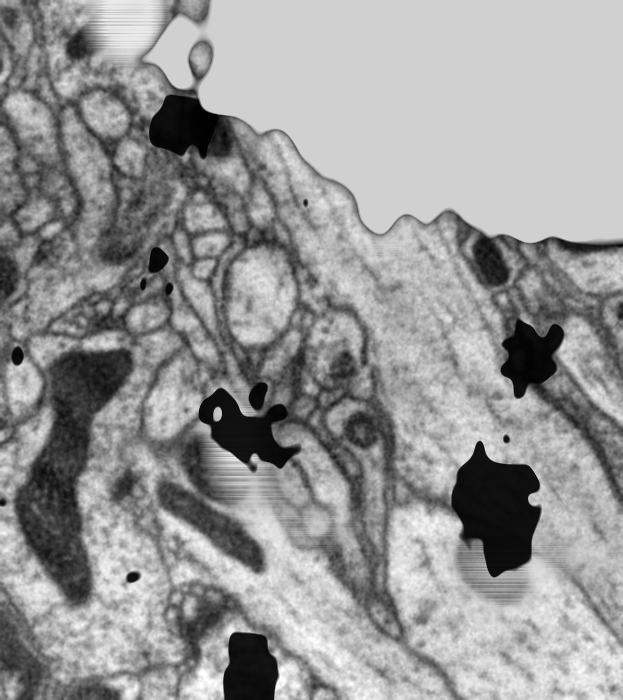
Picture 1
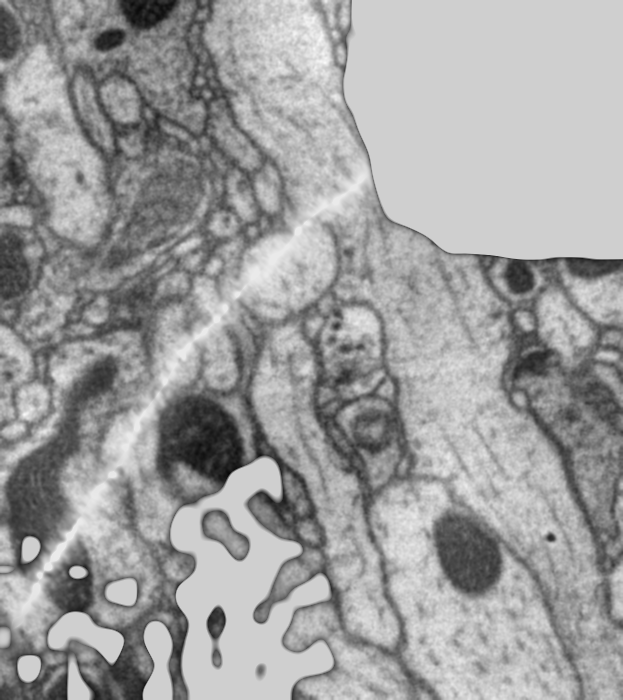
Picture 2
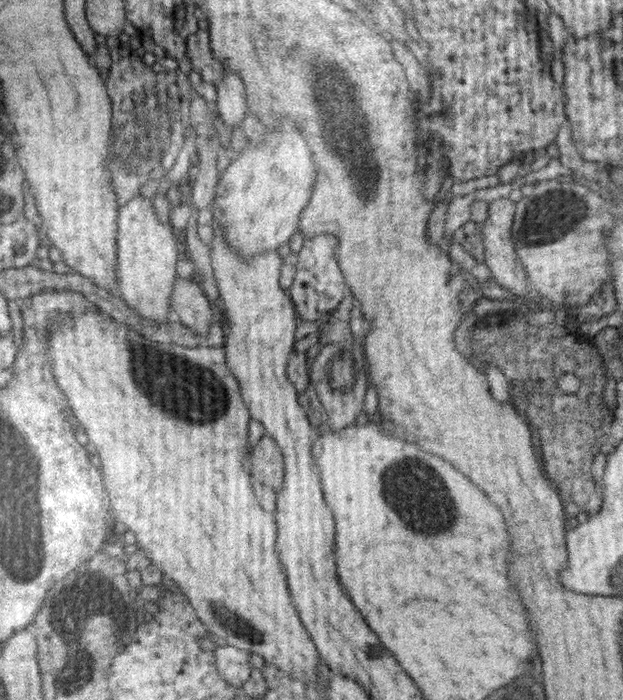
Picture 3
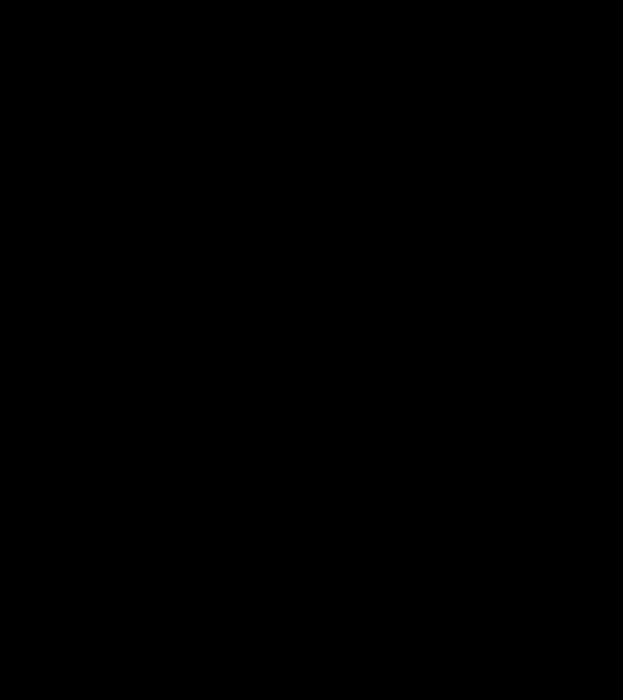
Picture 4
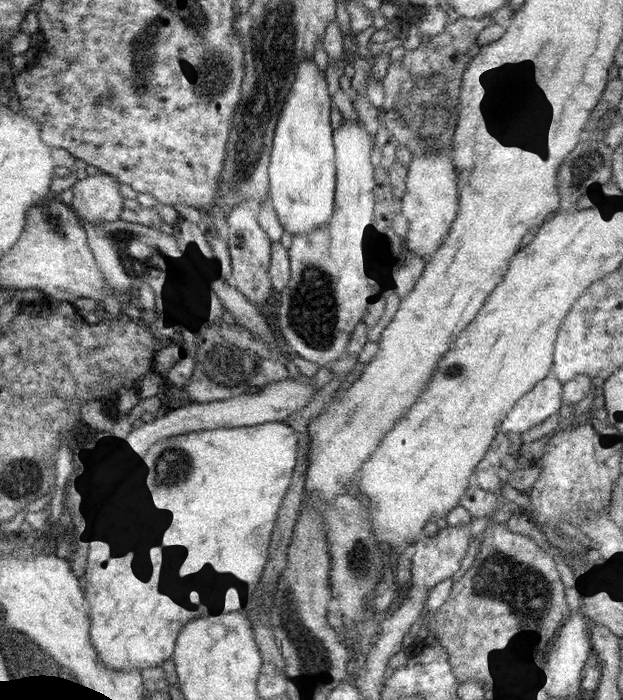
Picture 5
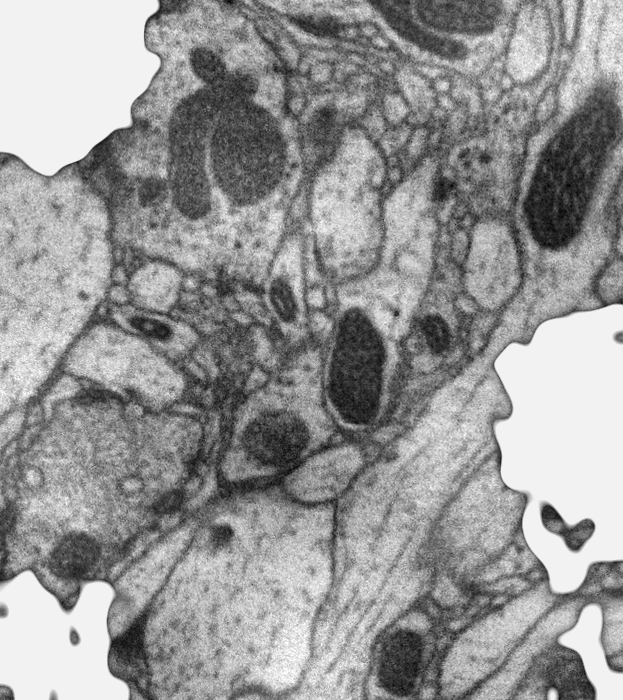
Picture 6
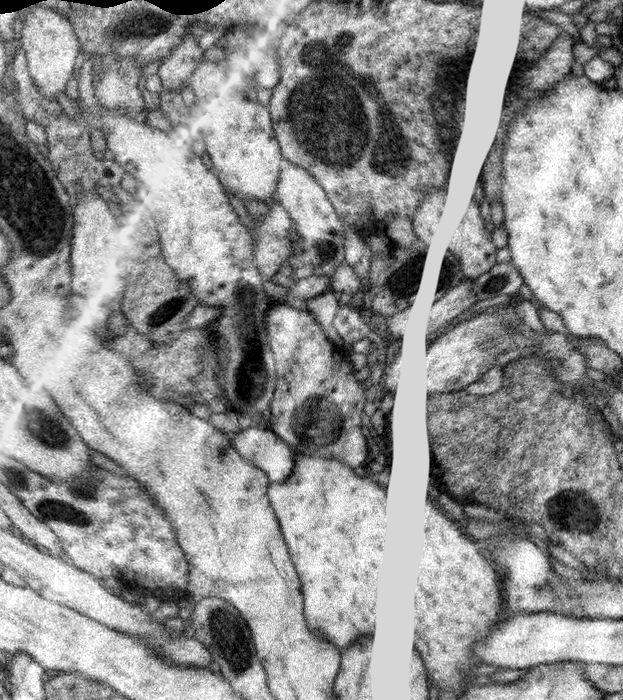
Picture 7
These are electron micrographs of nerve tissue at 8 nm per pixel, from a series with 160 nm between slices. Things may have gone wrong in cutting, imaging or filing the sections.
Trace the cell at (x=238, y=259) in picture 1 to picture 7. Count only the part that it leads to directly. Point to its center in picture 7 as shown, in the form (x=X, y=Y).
(x=239, y=139)

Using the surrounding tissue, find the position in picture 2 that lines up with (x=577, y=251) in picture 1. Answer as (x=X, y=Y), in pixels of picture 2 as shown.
(x=604, y=269)

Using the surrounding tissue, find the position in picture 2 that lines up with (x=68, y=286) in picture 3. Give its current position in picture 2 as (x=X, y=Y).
(x=98, y=348)

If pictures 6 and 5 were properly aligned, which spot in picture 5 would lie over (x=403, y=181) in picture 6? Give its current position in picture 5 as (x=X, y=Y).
(x=347, y=91)

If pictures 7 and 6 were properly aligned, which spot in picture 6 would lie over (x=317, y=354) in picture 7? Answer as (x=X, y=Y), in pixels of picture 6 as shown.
(x=283, y=374)

